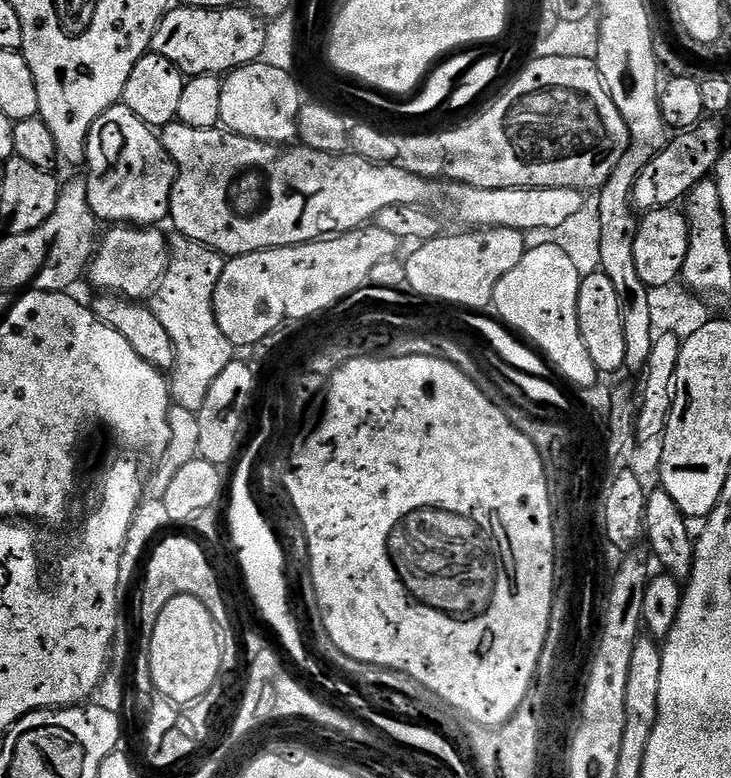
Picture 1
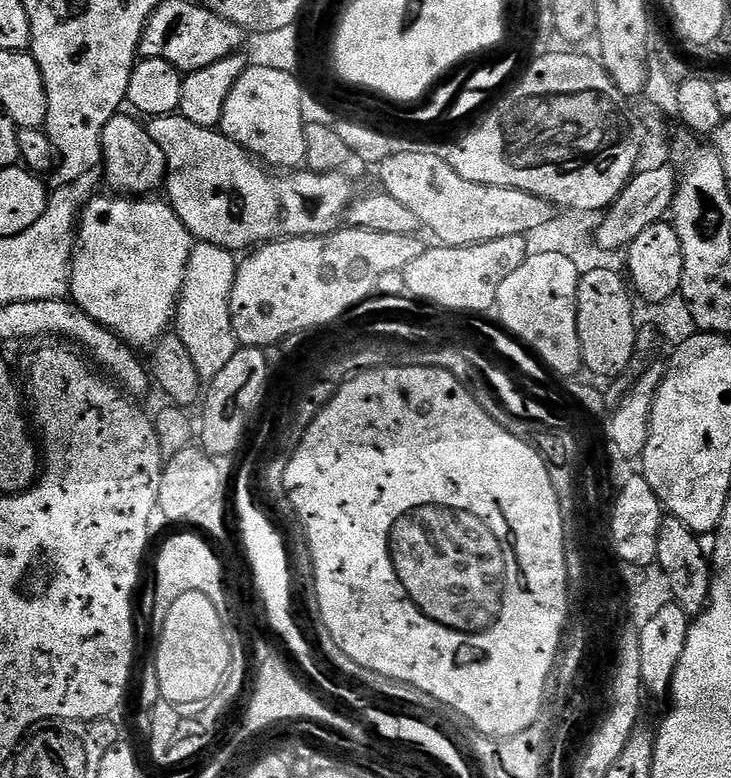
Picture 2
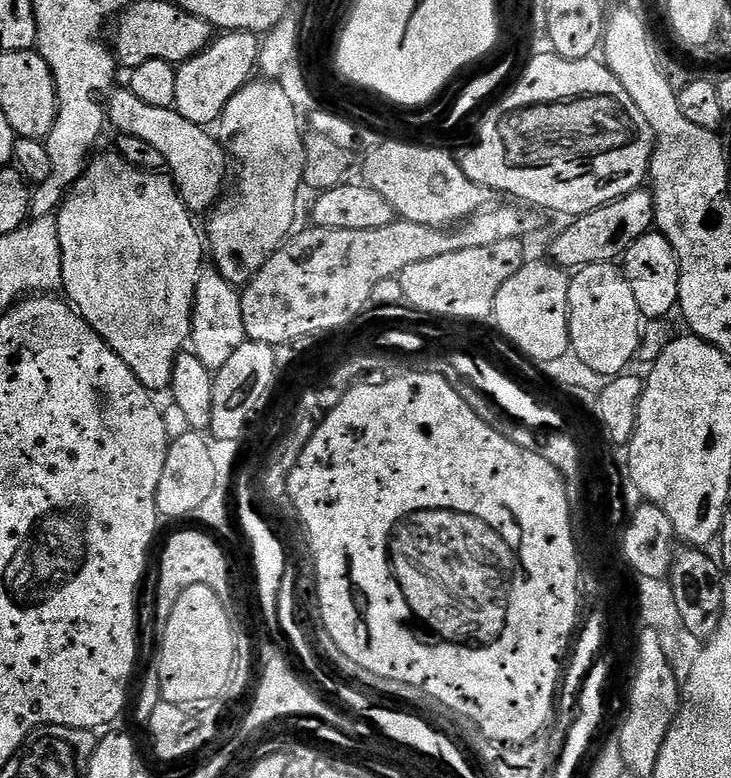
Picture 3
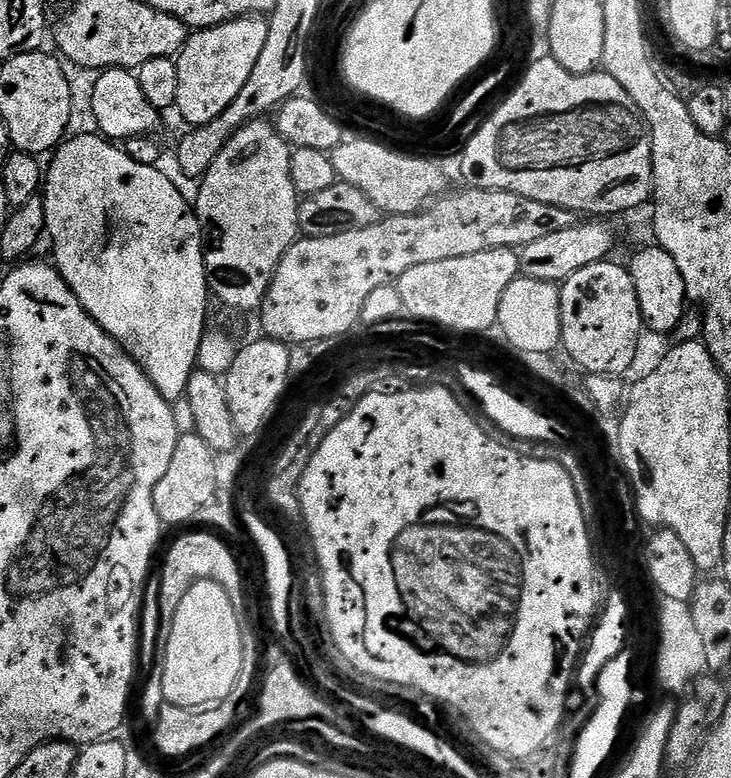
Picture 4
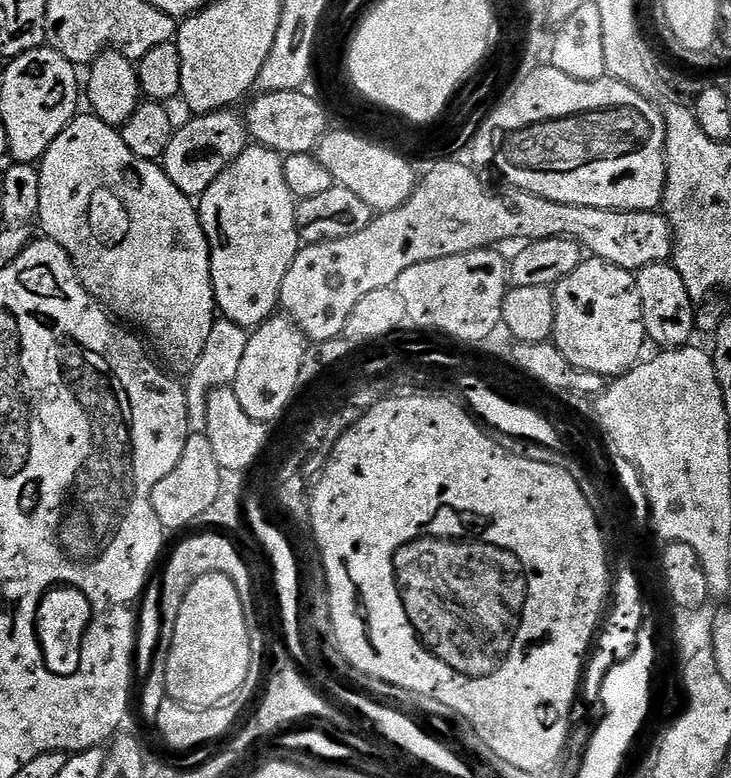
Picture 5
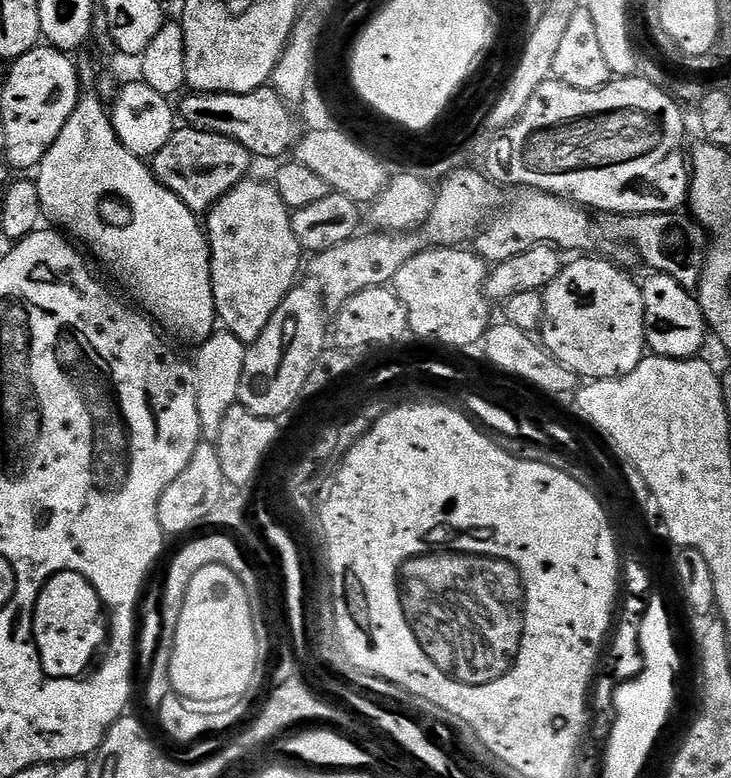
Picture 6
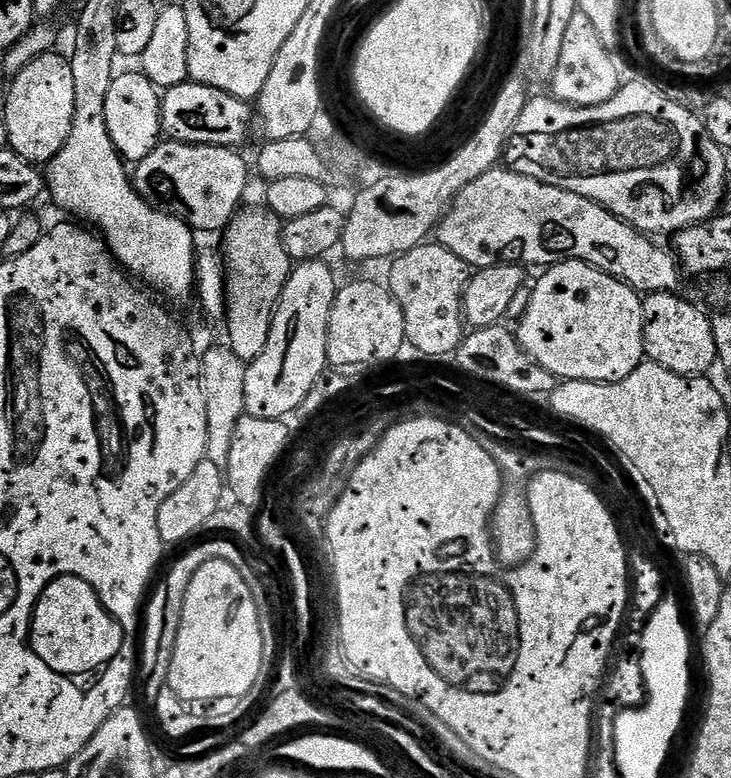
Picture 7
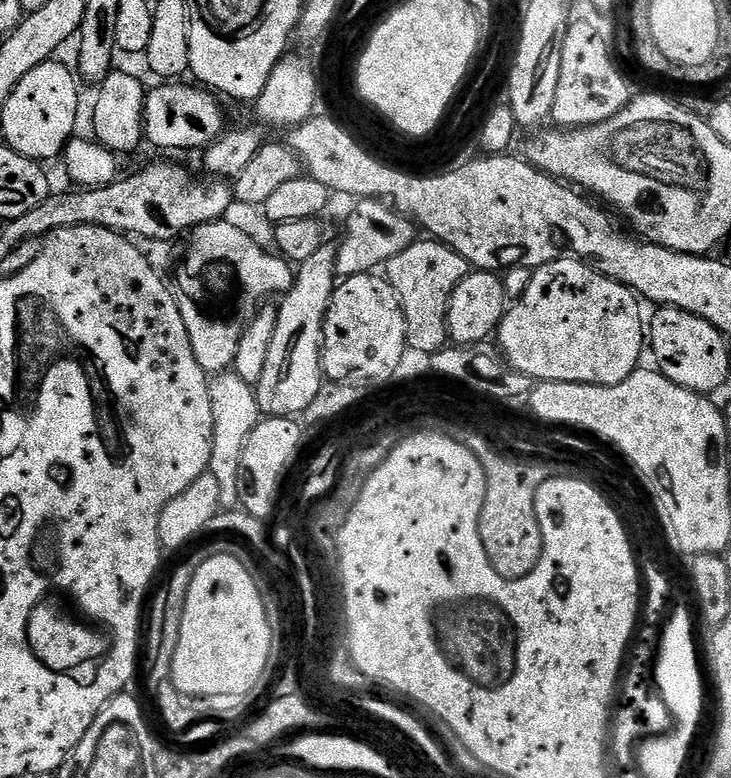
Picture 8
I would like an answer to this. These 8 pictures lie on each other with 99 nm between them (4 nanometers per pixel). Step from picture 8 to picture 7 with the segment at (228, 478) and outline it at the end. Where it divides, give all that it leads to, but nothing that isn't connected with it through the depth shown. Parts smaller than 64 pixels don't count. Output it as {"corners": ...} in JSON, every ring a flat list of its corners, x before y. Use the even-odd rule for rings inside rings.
{"corners":[[221,346,205,351,200,365,206,394,206,458,214,466,227,469,234,430,238,430,238,422,246,415,246,362,232,348]]}

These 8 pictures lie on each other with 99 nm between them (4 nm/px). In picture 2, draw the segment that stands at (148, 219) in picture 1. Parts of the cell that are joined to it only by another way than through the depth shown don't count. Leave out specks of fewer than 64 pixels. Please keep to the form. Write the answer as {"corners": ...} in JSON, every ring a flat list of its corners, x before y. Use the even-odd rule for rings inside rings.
{"corners":[[117,114,110,118,110,122,106,122,106,130,102,136,104,180,112,187,109,189,113,193,129,198,144,198,149,194,159,193,156,191,165,187,168,174,166,154,162,146,158,146,158,142,150,138,147,127,135,115,124,115]]}

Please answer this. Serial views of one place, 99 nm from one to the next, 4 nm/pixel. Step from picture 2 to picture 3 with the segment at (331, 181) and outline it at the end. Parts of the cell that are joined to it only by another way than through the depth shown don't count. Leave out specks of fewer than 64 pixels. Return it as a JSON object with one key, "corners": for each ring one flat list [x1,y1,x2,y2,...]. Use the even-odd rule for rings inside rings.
{"corners":[[131,90,120,91,113,91,108,97,107,123,111,127,113,124,120,136,142,138,142,142,154,146,166,168,168,164,170,179,180,191,180,196,189,212,207,213,221,195,220,187,224,184,224,171,227,170,228,164,230,165,223,144,213,133,212,136,208,133,211,131,205,130,201,125,186,122,186,118,182,118,182,114,178,114,175,107,146,106,146,102,138,98,138,94,134,94]]}

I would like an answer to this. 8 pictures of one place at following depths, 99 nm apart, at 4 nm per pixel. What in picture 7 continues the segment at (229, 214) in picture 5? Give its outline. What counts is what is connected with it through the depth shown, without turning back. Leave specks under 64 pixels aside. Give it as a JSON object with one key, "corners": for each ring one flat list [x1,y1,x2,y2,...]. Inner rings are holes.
{"corners":[[267,207,246,208,237,211,223,229,222,255,226,273,224,278,224,306,226,321,228,320,226,344,234,350,234,354,238,354,238,358,251,362,254,358,258,358,258,354,262,354,262,350,266,350,266,338,270,338,270,326,276,313,276,304,280,300,284,284,292,274,294,261,289,258,284,245,282,221,273,212,268,211]]}

